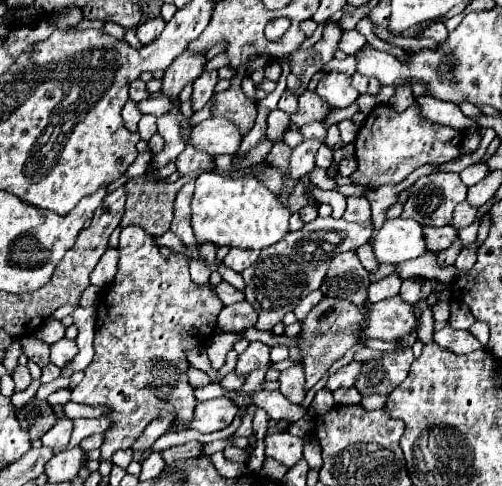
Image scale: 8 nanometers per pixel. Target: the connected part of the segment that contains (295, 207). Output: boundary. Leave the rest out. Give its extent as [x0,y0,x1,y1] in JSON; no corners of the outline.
[286,182,318,214]

